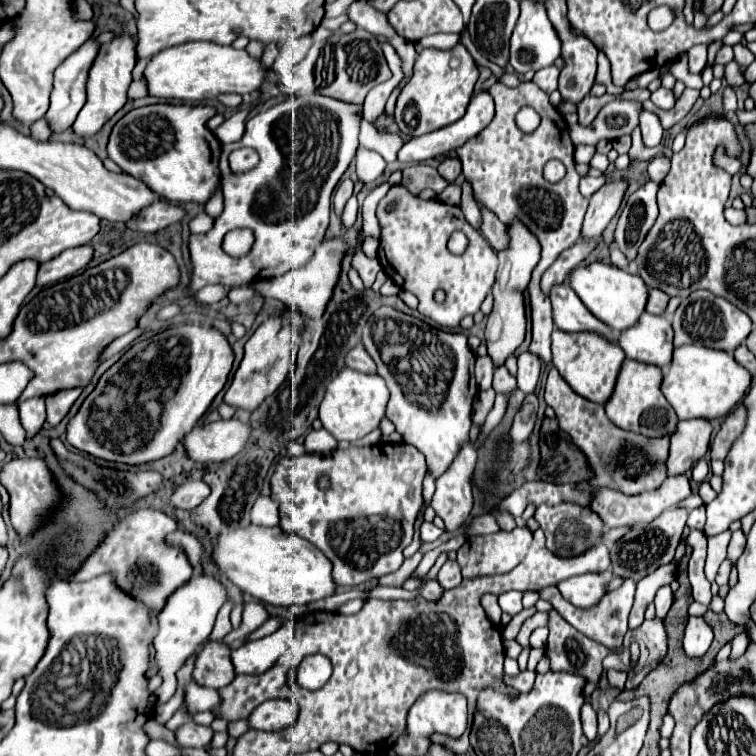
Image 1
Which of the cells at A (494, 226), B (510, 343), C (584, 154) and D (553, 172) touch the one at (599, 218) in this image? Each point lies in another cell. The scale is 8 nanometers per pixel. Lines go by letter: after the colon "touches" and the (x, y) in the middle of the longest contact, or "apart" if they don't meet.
A: apart
B: apart
C: apart
D: apart

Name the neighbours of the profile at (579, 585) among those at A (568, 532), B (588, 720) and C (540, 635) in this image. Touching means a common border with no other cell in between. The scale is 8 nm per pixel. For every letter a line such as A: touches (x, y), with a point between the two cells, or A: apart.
A: apart
B: apart
C: apart

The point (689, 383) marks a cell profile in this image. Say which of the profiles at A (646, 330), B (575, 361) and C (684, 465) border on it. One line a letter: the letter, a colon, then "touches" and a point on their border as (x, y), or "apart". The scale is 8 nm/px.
A: touches (671, 359)
B: apart
C: touches (695, 418)

